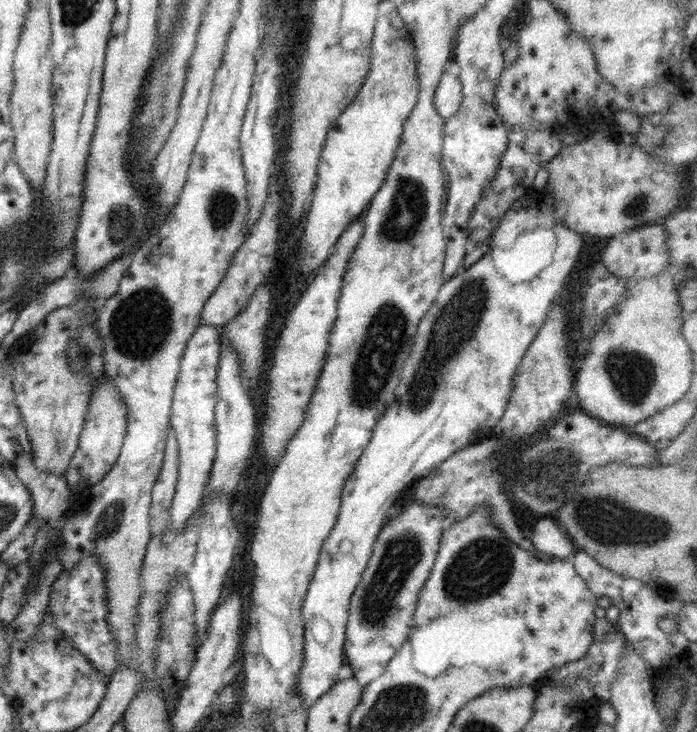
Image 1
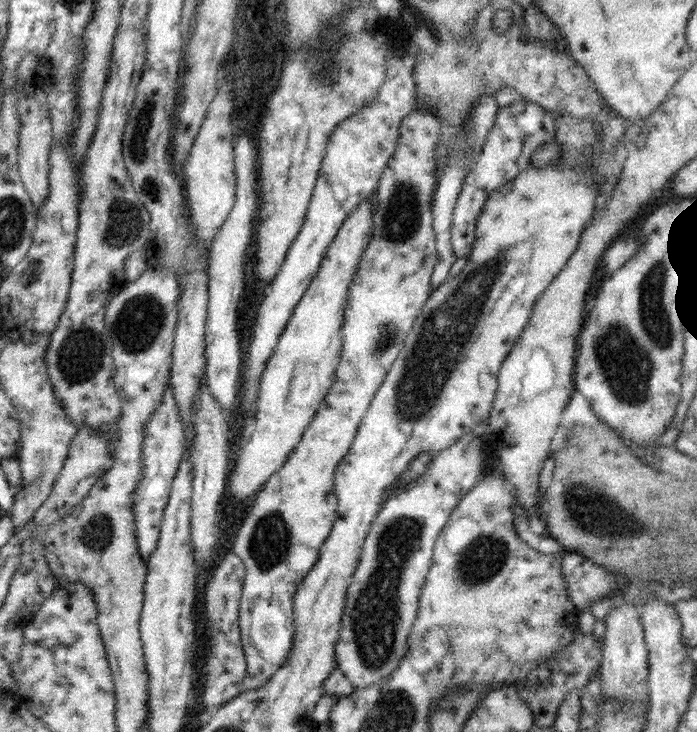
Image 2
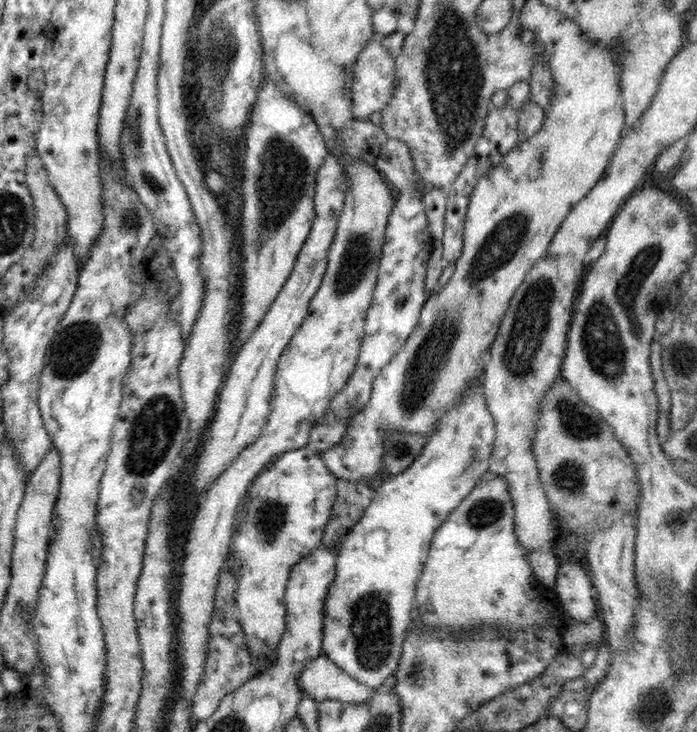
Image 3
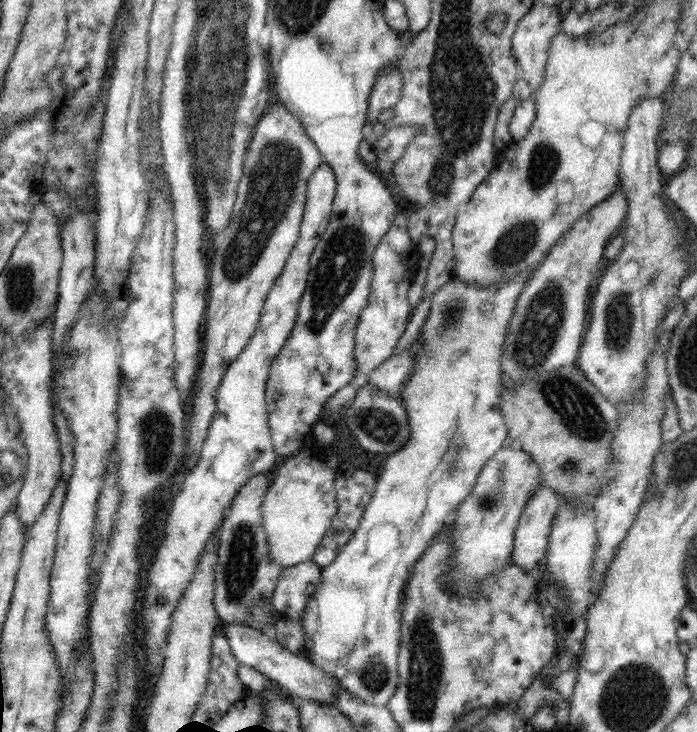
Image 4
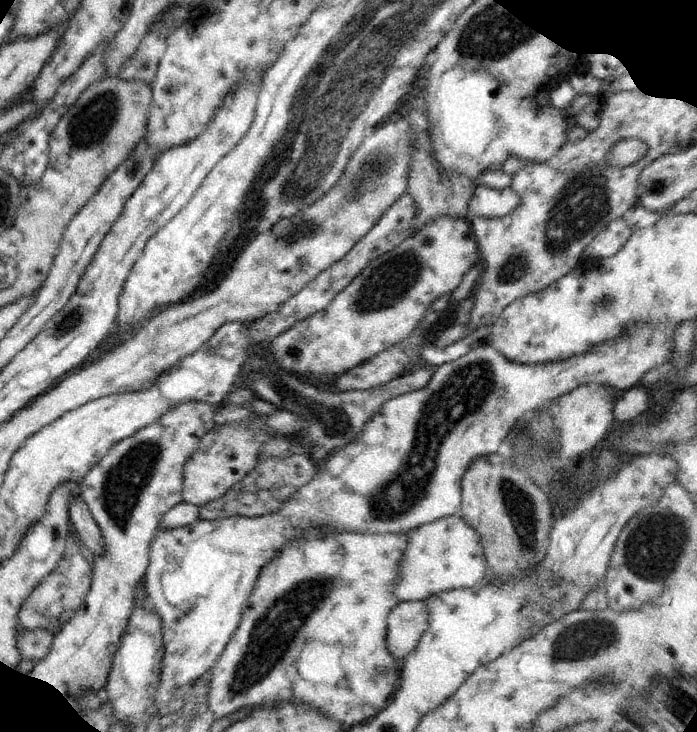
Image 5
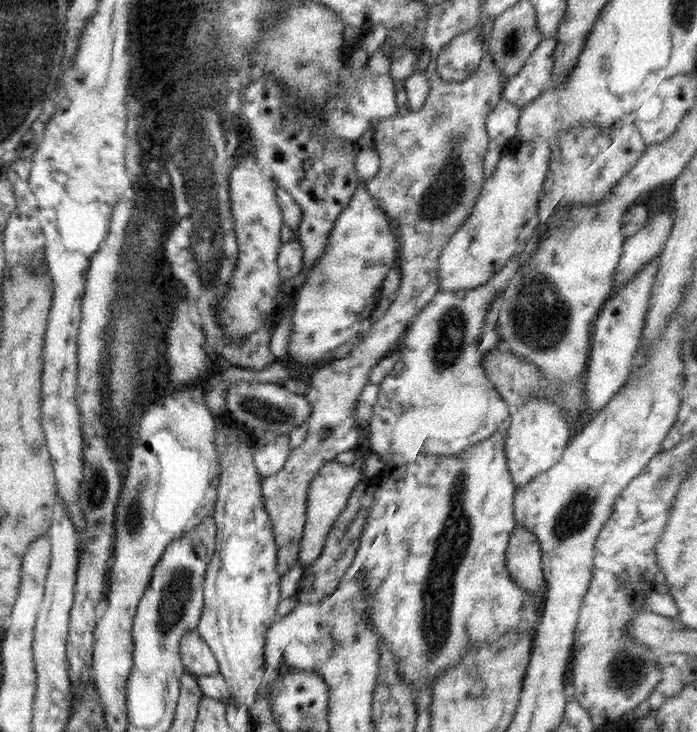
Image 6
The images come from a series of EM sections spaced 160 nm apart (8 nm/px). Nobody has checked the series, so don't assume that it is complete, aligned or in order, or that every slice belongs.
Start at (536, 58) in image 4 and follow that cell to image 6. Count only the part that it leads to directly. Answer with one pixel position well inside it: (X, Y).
(514, 37)

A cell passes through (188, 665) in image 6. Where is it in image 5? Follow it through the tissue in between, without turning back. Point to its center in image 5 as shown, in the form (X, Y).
(84, 525)

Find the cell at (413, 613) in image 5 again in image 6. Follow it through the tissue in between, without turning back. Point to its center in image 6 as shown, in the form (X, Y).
(523, 554)

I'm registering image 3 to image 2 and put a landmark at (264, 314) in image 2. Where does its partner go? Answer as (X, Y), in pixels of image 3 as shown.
(279, 308)

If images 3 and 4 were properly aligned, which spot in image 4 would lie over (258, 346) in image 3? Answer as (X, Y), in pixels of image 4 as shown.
(245, 357)

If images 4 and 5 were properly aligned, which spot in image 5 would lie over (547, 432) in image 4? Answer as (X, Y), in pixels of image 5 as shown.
(494, 536)

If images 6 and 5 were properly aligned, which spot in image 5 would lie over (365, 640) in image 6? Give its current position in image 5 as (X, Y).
(212, 599)

